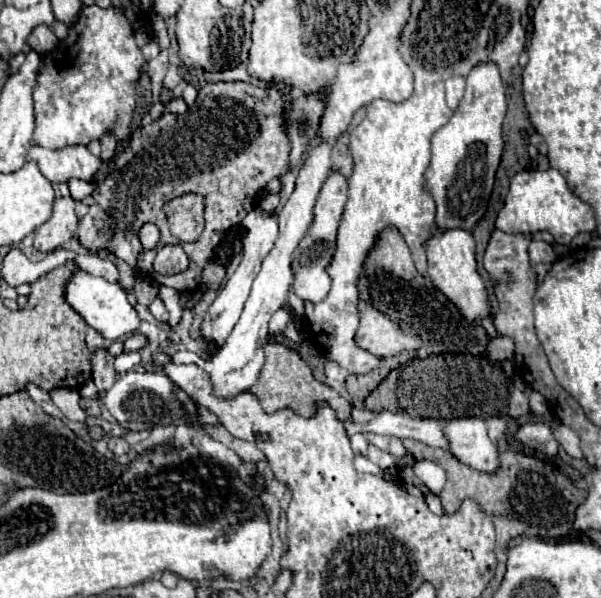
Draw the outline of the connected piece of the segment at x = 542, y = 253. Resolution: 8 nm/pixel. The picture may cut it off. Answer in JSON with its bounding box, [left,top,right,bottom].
[530,242,556,264]

